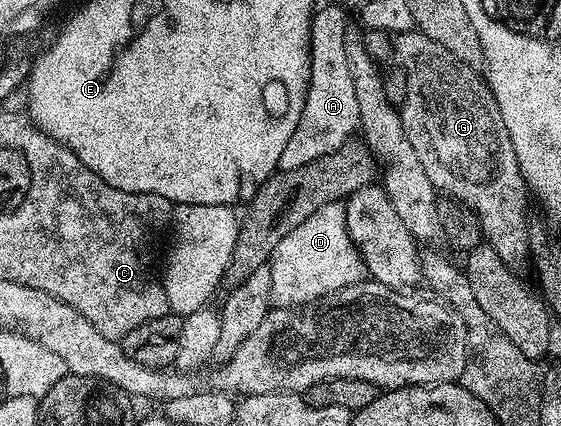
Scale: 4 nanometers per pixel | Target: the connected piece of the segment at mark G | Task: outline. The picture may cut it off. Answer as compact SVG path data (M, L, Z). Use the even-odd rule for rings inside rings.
M418 30L400 32L394 37L393 56L396 61L399 59L401 67L407 68L401 115L405 134L409 134L413 150L417 150L417 158L421 161L421 166L425 166L429 182L433 182L435 189L444 197L459 201L477 214L484 241L493 250L497 250L497 254L506 264L518 266L528 263L531 251L529 231L527 232L529 191L519 169L509 130L505 130L497 98L493 98L486 79L476 69L453 58L453 54L445 50L445 46L437 46L433 38Z

